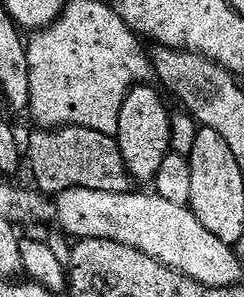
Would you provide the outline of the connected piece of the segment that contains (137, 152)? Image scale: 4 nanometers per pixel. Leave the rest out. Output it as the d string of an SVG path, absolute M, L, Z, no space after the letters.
M141 83L128 92L128 98L118 115L116 137L120 143L122 159L133 182L155 182L158 167L162 167L162 159L166 159L166 155L173 148L172 117L168 114L163 99L148 86L148 83Z

